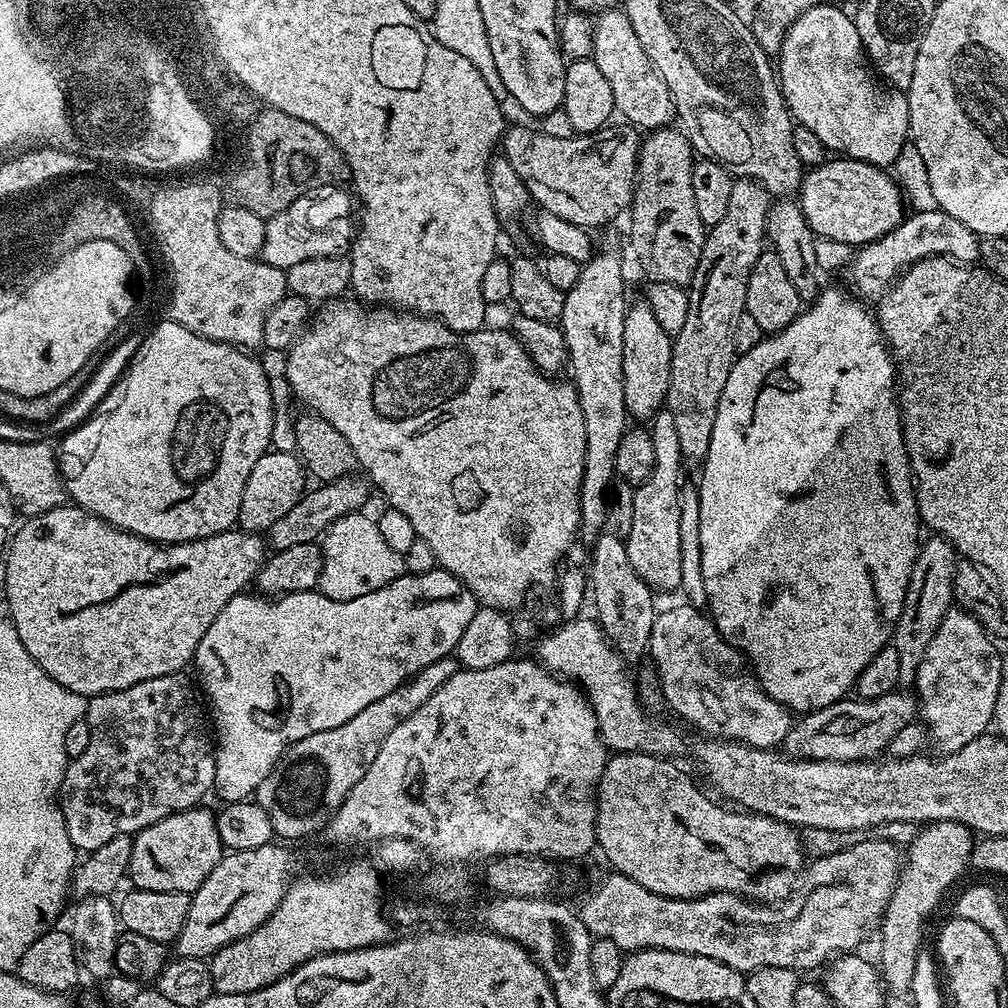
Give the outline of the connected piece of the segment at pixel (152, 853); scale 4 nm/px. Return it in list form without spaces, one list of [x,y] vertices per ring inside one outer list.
[[[197,806],[170,814],[162,818],[162,822],[154,822],[154,826],[146,826],[132,836],[130,864],[127,879],[132,880],[133,889],[158,890],[159,892],[196,892],[202,882],[218,866],[226,849],[216,825],[216,812],[207,812],[204,806]]]

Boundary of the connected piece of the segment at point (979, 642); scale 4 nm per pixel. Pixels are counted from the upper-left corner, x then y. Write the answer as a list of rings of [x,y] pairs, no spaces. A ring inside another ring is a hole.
[[[959,606],[948,609],[946,618],[942,618],[942,626],[938,626],[934,638],[930,638],[930,646],[926,646],[926,654],[922,654],[922,662],[916,667],[914,695],[918,701],[919,719],[928,725],[930,740],[933,745],[936,743],[937,753],[962,750],[966,742],[974,742],[974,738],[985,735],[993,727],[992,715],[998,702],[1001,658],[995,646],[993,637],[980,625],[978,618]]]

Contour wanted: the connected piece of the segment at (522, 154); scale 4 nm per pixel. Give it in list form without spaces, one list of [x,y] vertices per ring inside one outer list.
[[[609,126],[598,132],[575,134],[570,137],[551,137],[541,130],[532,128],[509,127],[502,137],[502,155],[518,170],[518,178],[528,188],[528,195],[533,201],[540,203],[543,211],[554,214],[558,218],[566,218],[566,222],[574,222],[574,226],[596,230],[599,224],[608,224],[620,211],[631,205],[633,181],[636,179],[636,161],[640,154],[641,133],[635,127]]]

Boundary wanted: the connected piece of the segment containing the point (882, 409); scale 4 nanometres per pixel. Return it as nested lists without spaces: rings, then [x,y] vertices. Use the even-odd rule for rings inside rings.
[[[825,287],[818,299],[809,303],[794,318],[794,322],[781,332],[765,335],[749,352],[737,355],[718,402],[718,414],[710,434],[710,450],[702,461],[704,473],[698,481],[702,578],[706,582],[706,608],[710,619],[724,641],[733,644],[746,657],[765,694],[793,714],[822,710],[845,699],[855,689],[856,679],[862,670],[866,670],[870,658],[889,647],[898,614],[902,614],[910,570],[922,543],[922,521],[916,510],[912,467],[908,465],[908,451],[904,449],[904,423],[900,421],[896,365],[880,330],[880,321],[870,308],[868,312],[864,305],[867,303],[840,288]]]

